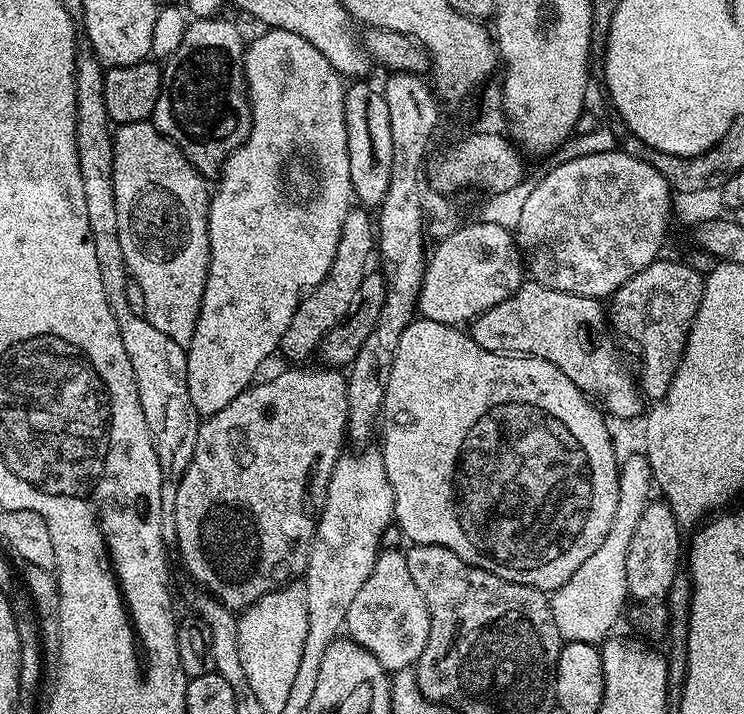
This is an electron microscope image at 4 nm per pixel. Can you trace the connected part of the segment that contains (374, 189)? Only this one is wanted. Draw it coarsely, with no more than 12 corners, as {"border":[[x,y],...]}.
{"border":[[345,89],[353,195],[374,210],[389,190],[393,139],[383,93]]}

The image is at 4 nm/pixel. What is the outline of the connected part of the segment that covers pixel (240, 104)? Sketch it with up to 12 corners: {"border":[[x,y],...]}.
{"border":[[193,19],[150,120],[205,178],[252,129],[246,42]]}

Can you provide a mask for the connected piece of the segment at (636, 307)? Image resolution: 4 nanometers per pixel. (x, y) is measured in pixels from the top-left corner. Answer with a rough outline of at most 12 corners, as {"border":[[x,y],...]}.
{"border":[[657,258],[610,297],[640,347],[649,401],[672,375],[704,293],[688,263]]}

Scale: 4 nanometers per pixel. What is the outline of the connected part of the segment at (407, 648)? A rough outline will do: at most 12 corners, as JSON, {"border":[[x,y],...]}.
{"border":[[381,551],[344,619],[395,674],[426,650],[430,614],[404,552]]}

